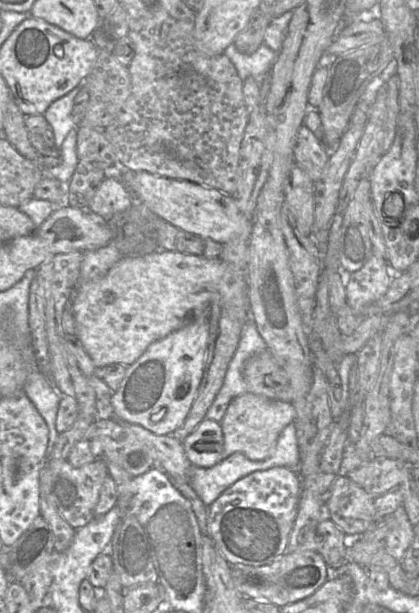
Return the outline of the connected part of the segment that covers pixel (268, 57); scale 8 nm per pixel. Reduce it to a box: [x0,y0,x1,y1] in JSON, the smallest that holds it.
[223,43,278,83]

